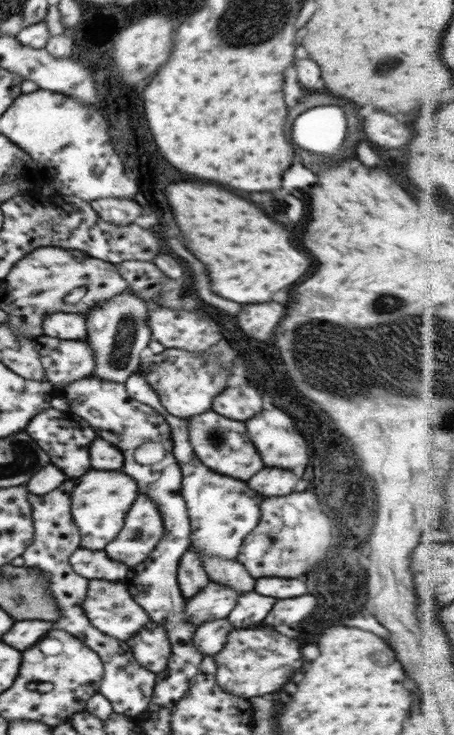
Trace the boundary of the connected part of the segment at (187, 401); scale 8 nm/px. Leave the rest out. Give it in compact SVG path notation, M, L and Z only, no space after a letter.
M164 349L159 354L146 356L141 359L139 364L141 374L146 377L146 382L158 393L162 406L174 416L178 418L189 419L197 414L205 413L211 409L214 397L217 397L226 387L226 382L230 379L232 374L231 368L223 366L223 362L217 356L197 356L197 353L188 352L180 349Z

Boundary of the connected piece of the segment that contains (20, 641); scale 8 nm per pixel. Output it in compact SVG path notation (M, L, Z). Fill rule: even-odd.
M20 620L14 622L10 632L6 632L2 640L16 650L26 650L36 642L40 642L52 628L54 628L52 622L46 620Z

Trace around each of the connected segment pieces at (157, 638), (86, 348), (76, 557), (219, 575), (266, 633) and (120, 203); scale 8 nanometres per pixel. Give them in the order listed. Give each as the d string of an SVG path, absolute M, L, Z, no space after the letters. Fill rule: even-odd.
M148 622L134 636L130 636L128 646L140 666L156 674L161 673L171 656L172 643L169 641L164 624Z
M42 334L34 338L35 346L45 370L45 381L54 384L70 384L80 378L88 377L94 370L95 360L93 350L87 343L87 337L82 340L60 340L59 338L48 338Z
M77 548L69 558L72 570L76 574L90 579L120 580L128 574L128 566L122 562L114 562L104 549L93 551Z
M194 550L202 559L203 569L210 581L220 582L238 592L252 592L254 590L253 576L236 559L220 558L212 554L201 554Z
M276 627L234 629L227 636L226 645L213 655L218 670L218 686L234 696L246 699L264 696L280 690L288 678L302 666L300 644L286 638ZM274 628L274 630L272 630Z
M99 198L90 202L90 206L100 214L104 222L110 224L130 224L140 216L140 204L130 199L122 198Z

